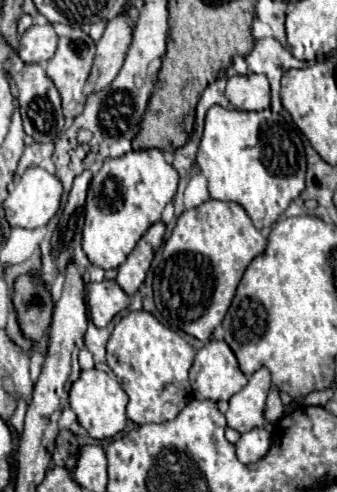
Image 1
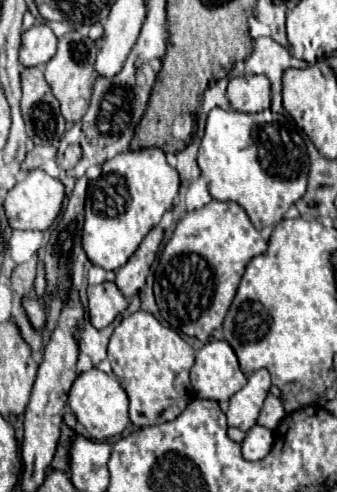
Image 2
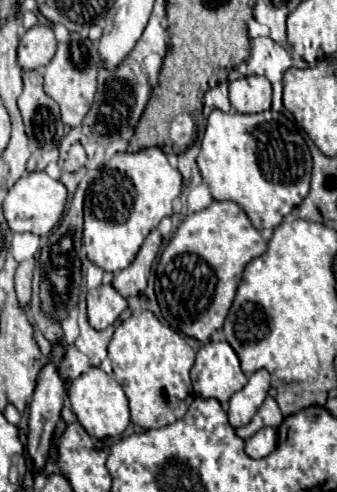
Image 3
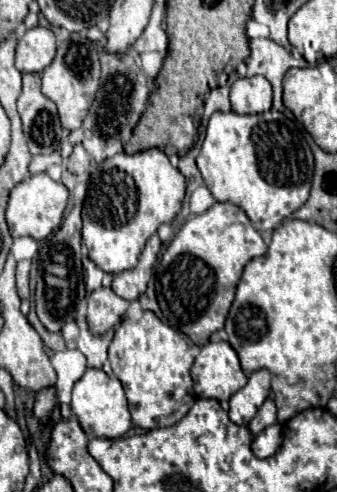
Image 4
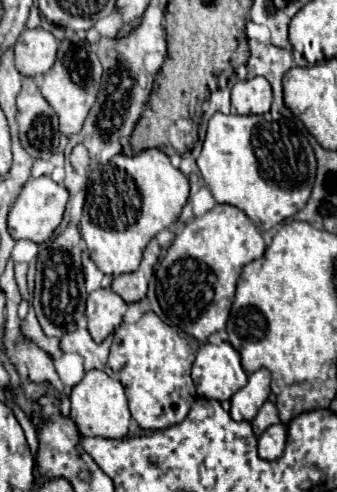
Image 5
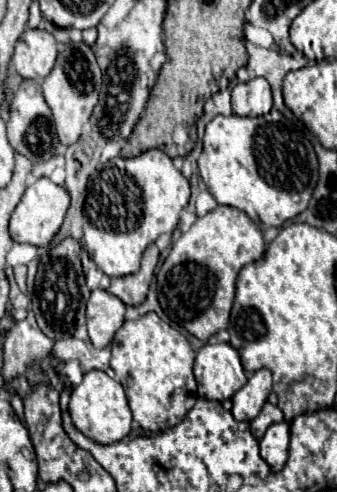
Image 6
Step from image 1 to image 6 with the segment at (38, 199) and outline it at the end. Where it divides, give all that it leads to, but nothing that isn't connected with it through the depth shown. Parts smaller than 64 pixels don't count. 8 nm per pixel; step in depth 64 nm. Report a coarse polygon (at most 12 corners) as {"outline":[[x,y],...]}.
{"outline":[[50,178],[26,188],[10,216],[14,242],[48,246],[70,206]]}

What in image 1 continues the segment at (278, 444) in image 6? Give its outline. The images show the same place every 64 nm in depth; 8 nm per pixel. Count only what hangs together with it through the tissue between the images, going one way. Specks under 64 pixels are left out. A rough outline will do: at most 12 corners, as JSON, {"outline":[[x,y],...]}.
{"outline":[[262,428],[244,432],[236,442],[242,464],[258,462],[270,448]]}

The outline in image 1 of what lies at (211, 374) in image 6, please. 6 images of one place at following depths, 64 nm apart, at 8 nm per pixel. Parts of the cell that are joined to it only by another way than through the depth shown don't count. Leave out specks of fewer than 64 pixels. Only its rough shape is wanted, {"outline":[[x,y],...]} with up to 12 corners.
{"outline":[[224,340],[196,352],[190,382],[196,400],[230,400],[244,384]]}

